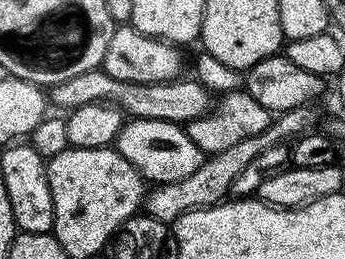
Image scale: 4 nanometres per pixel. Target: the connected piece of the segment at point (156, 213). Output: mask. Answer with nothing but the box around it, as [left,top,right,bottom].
[143,107,314,223]

